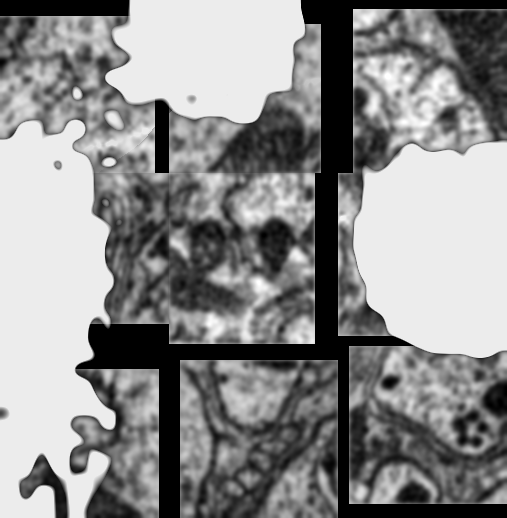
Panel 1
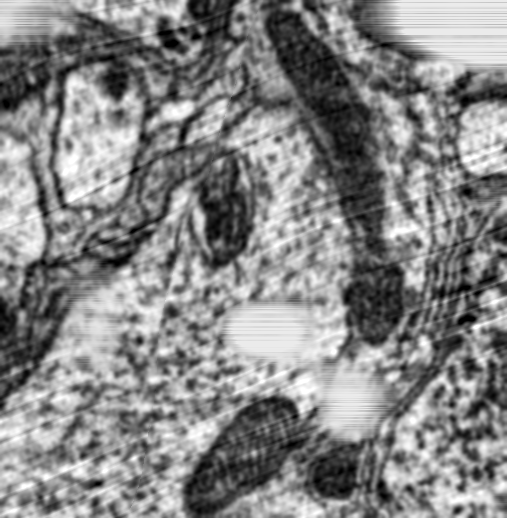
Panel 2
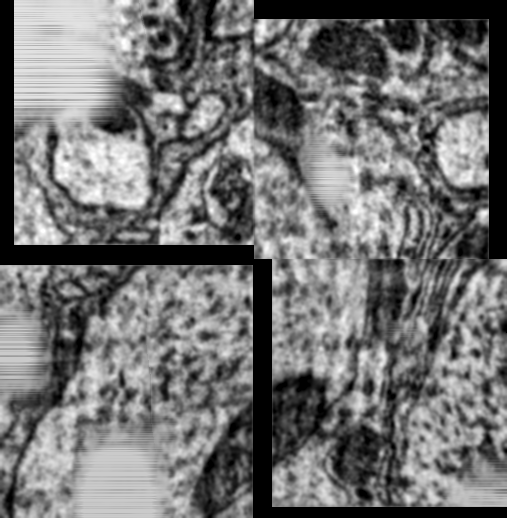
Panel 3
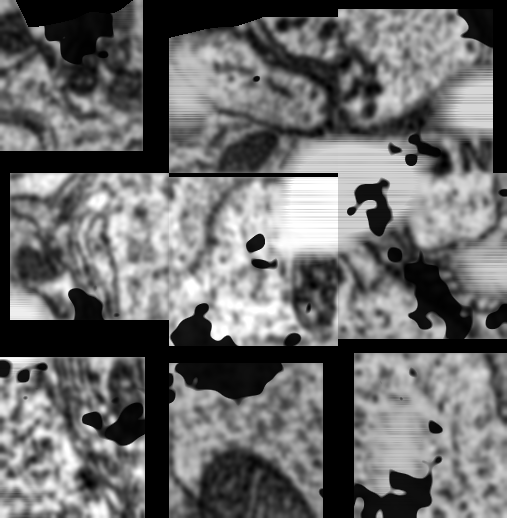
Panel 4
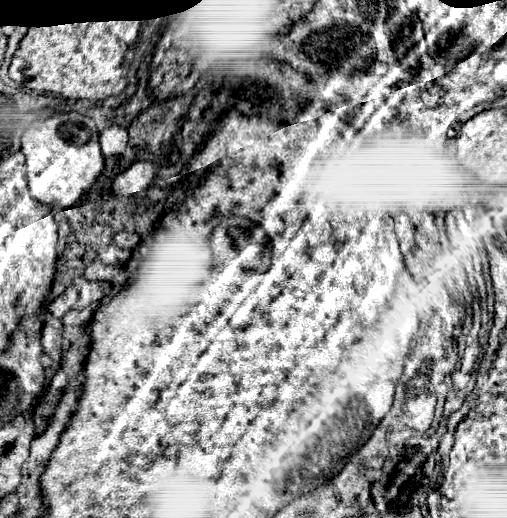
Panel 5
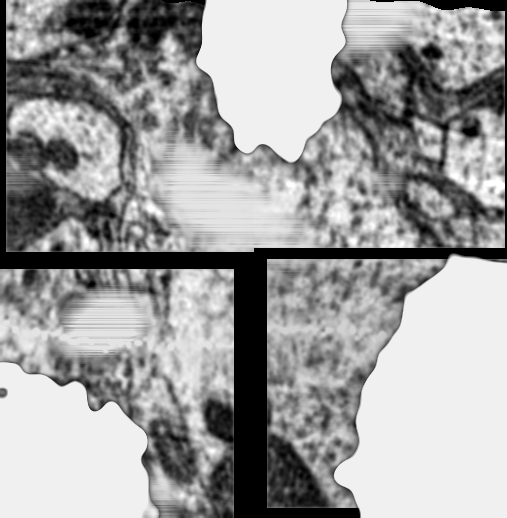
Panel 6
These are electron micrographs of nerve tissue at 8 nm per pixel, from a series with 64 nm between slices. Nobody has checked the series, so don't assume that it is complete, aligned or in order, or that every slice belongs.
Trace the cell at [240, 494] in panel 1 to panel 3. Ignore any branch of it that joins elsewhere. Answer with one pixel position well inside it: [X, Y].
[70, 291]

